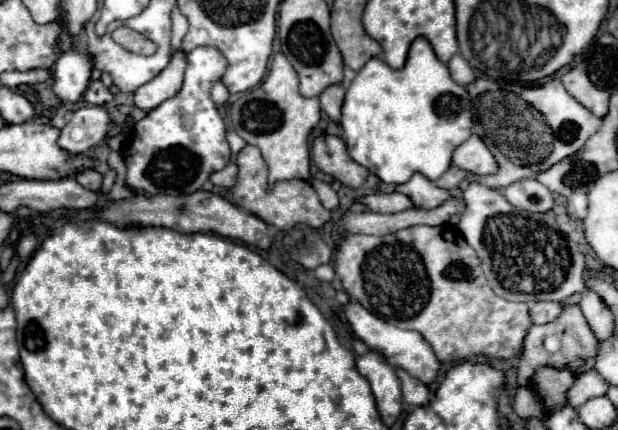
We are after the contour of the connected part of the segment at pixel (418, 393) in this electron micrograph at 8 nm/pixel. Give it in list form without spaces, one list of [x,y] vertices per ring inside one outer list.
[[[396,369],[396,375],[398,375],[400,383],[402,383],[402,397],[404,397],[406,403],[410,403],[410,405],[424,405],[424,403],[428,403],[430,391],[426,393],[428,387],[424,383],[420,383],[416,377],[410,377],[404,369]]]

